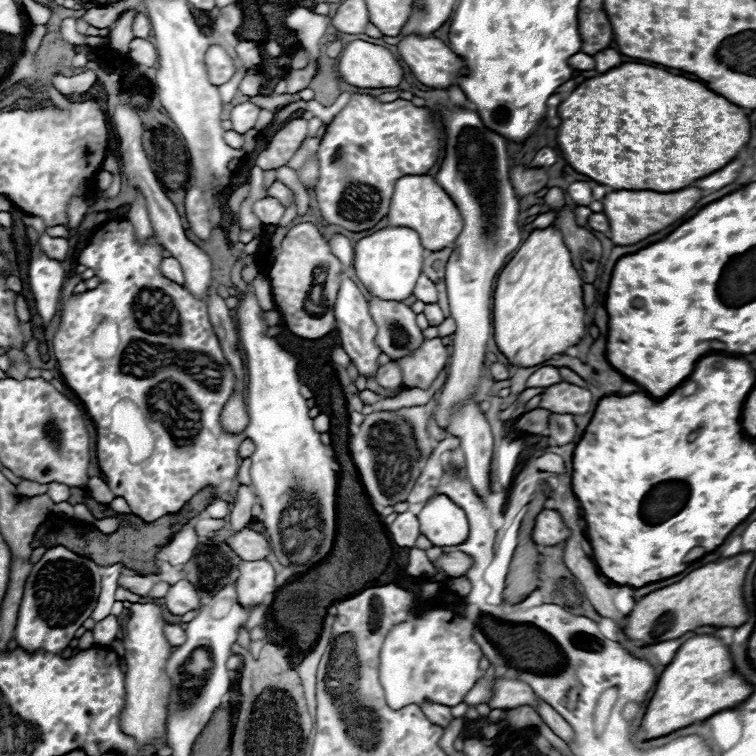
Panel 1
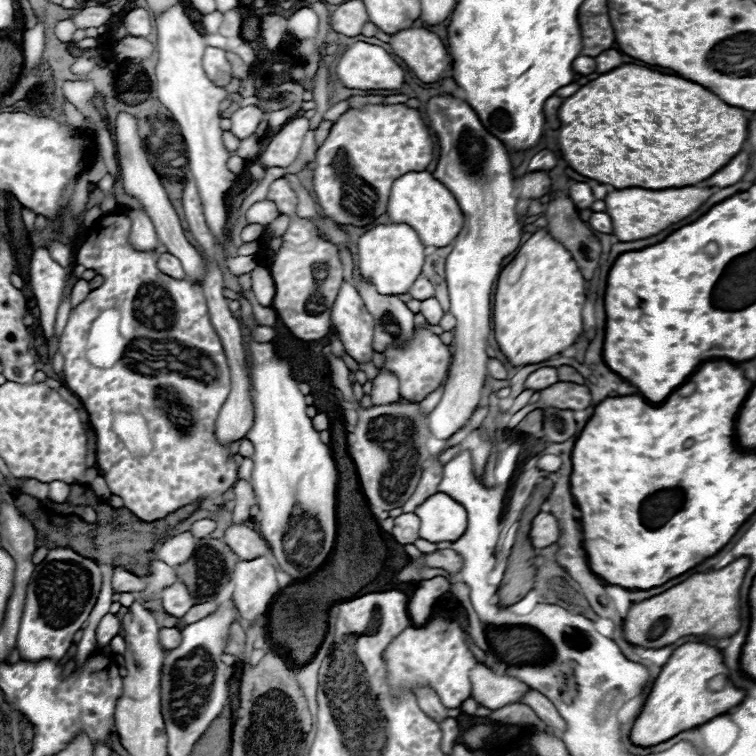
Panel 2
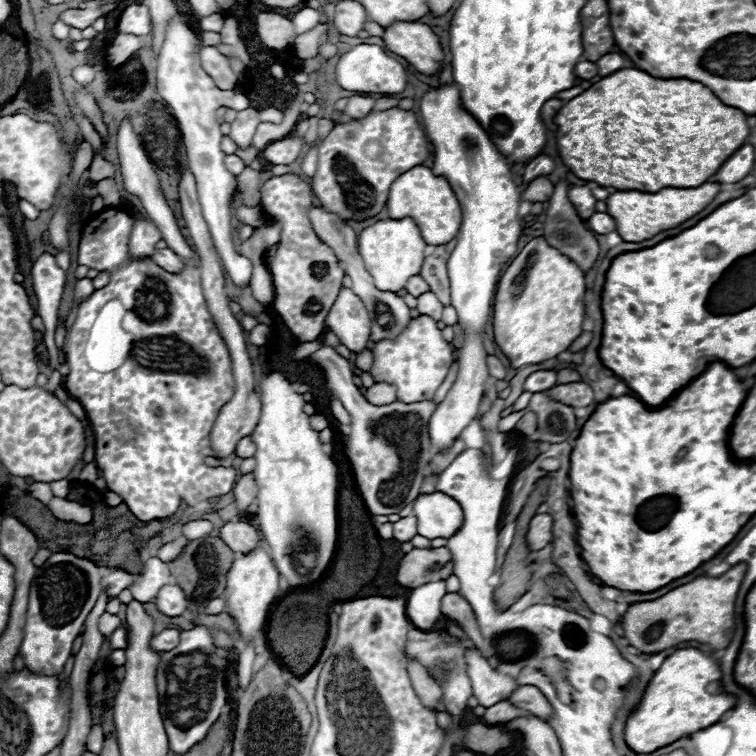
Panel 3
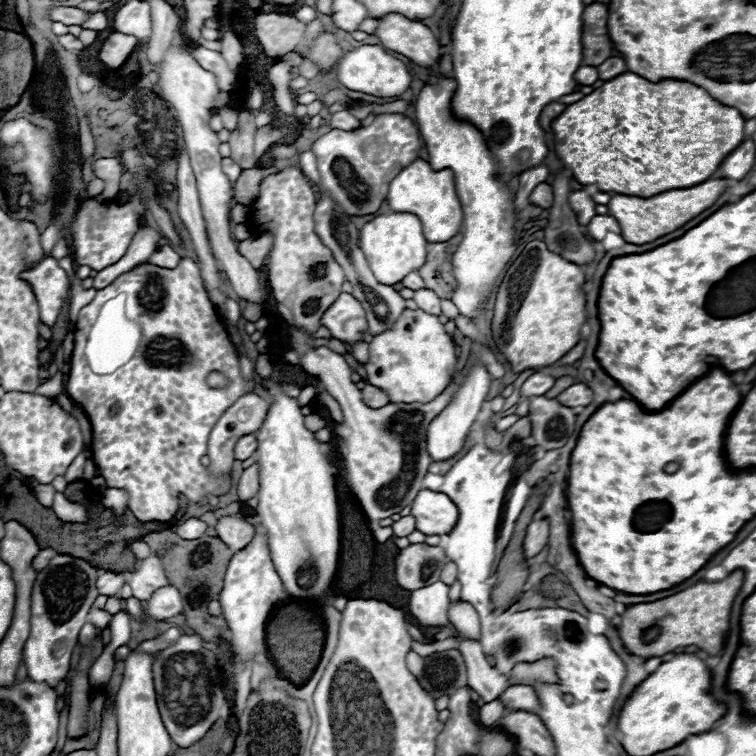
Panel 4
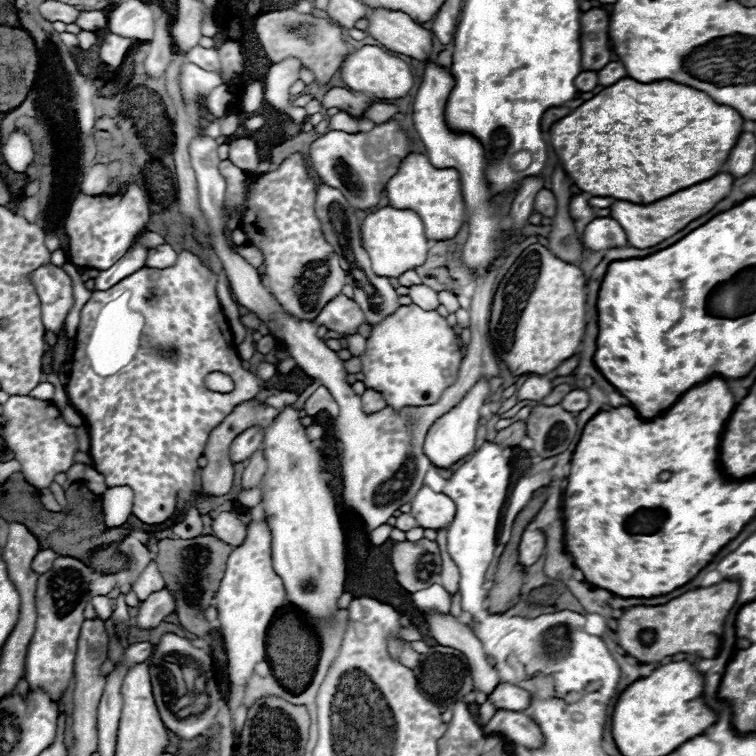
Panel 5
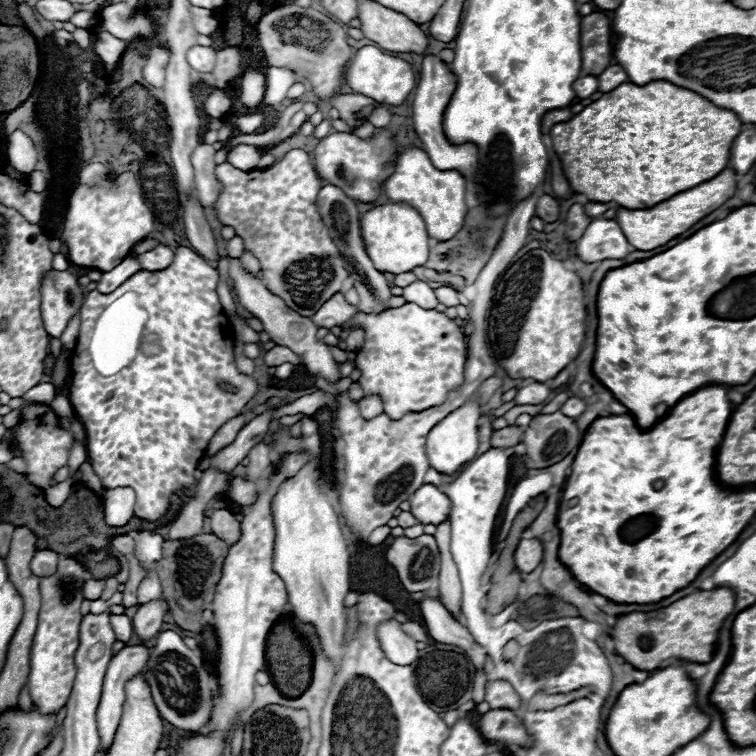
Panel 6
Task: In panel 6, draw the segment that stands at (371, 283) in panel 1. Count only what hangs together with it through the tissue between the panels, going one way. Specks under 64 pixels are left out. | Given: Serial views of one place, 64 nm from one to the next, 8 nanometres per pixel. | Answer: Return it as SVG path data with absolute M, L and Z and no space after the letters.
M384 204L368 210L362 220L362 238L364 248L380 272L390 274L402 274L404 270L412 270L416 266L422 266L428 260L428 234L422 216L408 204Z

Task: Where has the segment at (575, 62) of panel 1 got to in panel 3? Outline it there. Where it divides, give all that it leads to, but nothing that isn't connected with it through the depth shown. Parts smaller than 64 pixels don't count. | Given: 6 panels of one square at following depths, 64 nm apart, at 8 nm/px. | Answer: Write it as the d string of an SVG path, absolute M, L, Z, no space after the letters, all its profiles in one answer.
M580 60L578 64L576 64L576 76L578 78L584 78L584 80L590 80L590 78L594 78L596 74L598 74L598 66L594 64L594 62L588 62L588 60Z

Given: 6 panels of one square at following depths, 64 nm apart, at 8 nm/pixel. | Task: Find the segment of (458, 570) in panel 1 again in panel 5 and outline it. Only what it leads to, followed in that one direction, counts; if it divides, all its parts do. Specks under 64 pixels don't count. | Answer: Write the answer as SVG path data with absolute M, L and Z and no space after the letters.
M426 538L418 542L396 542L390 558L396 570L396 580L408 592L416 592L440 582L442 556L436 542Z

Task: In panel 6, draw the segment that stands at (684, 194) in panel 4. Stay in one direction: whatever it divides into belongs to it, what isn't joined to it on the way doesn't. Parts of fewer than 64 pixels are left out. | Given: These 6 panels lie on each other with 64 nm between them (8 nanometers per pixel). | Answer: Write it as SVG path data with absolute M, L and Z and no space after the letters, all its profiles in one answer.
M726 168L718 176L714 176L712 180L702 182L702 184L694 186L692 190L684 190L680 194L674 194L672 198L668 198L664 202L658 202L652 208L646 208L646 210L628 210L628 208L620 206L616 210L614 220L620 222L620 228L624 230L628 242L636 250L654 250L654 248L666 244L668 240L672 240L674 236L682 234L690 226L694 226L700 218L708 216L718 206L722 206L734 192L736 192L736 172Z

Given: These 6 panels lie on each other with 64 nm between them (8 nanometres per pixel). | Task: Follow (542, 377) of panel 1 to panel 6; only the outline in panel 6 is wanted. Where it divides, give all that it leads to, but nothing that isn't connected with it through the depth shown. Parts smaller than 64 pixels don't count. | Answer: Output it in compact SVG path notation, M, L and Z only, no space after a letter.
M530 382L516 394L516 404L542 404L550 396L550 388L542 382Z

